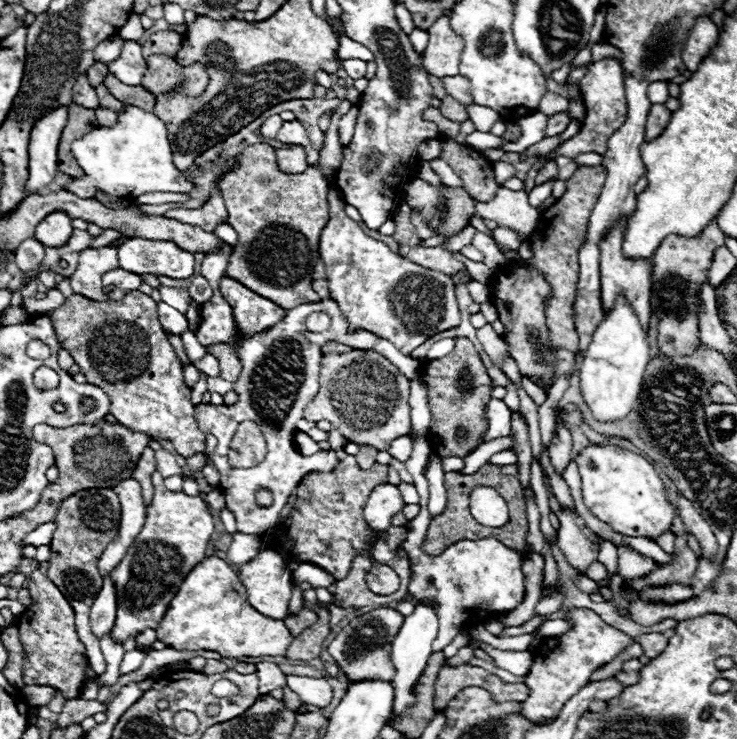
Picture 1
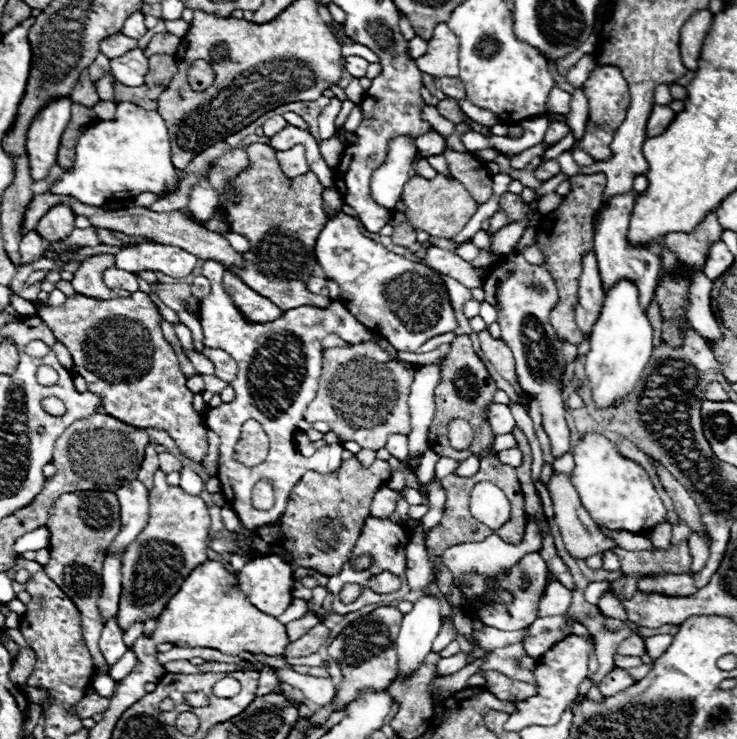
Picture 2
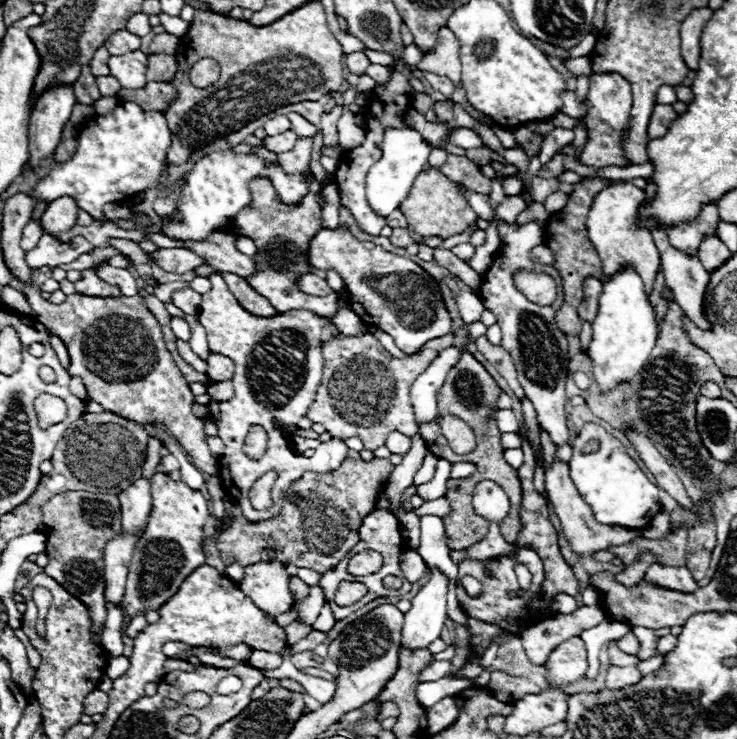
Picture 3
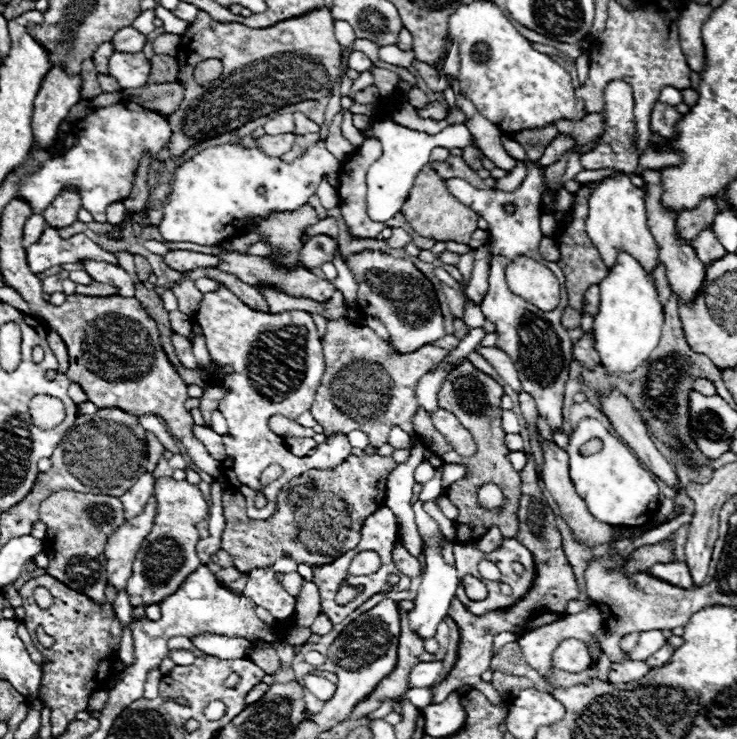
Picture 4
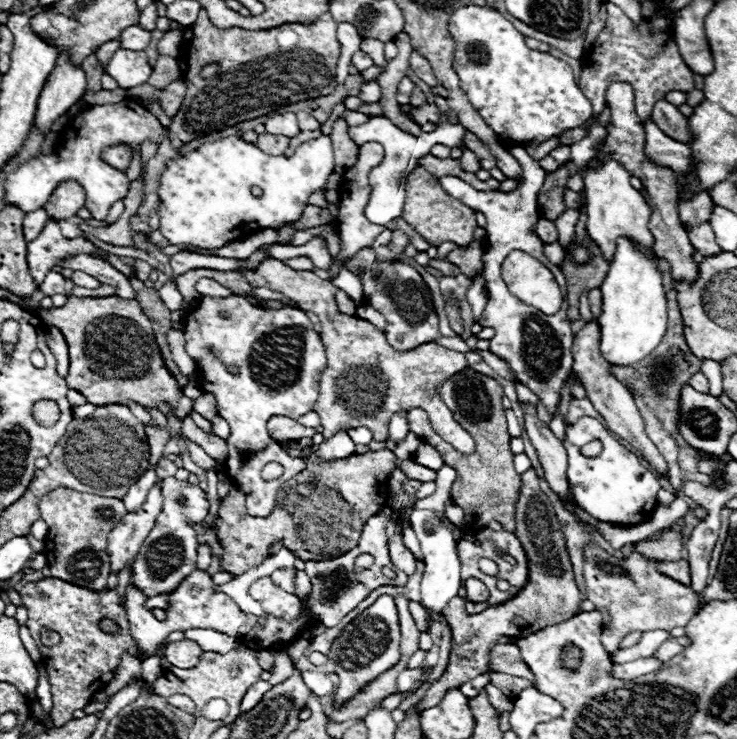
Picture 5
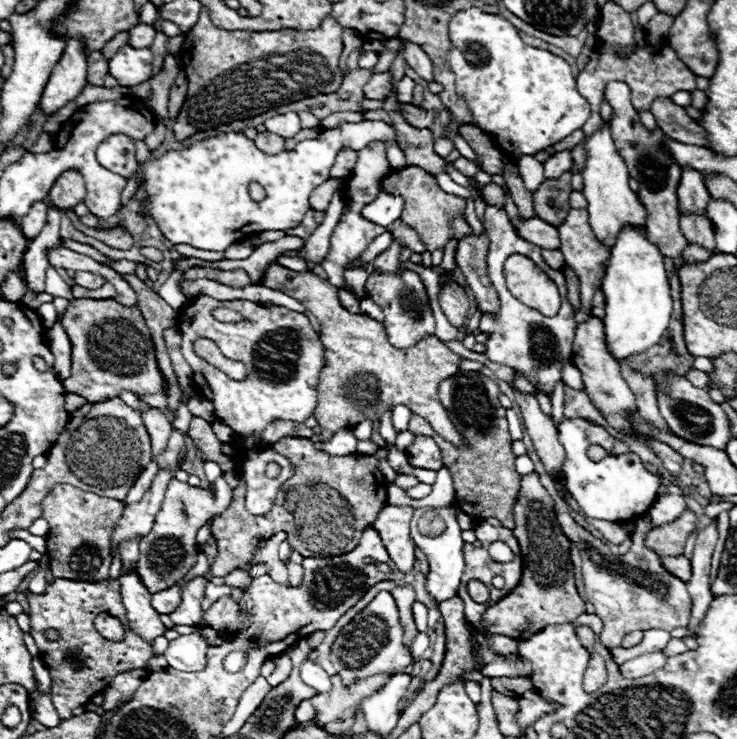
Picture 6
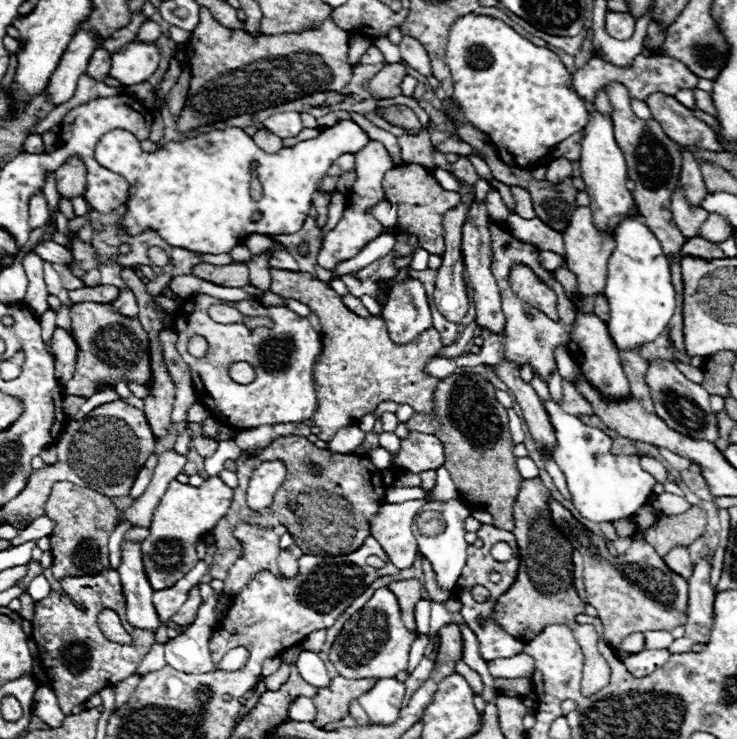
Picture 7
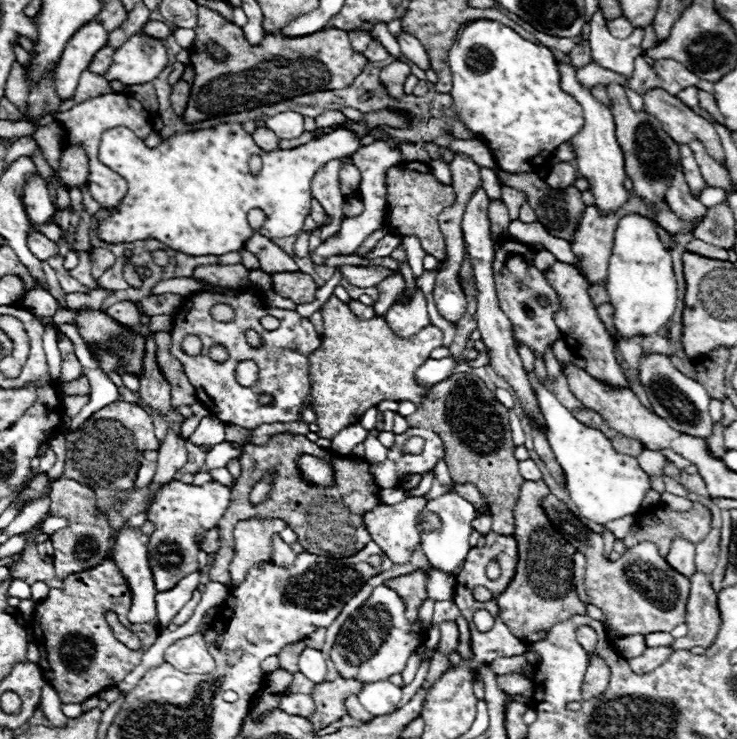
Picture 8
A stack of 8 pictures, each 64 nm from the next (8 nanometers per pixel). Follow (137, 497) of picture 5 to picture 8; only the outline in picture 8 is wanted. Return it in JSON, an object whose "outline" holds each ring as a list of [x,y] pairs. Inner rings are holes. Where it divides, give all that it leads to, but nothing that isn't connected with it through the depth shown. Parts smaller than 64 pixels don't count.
{"outline":[[[146,450],[142,464],[140,464],[140,470],[138,470],[138,476],[136,476],[136,488],[148,486],[152,482],[154,474],[156,474],[156,466],[158,466],[158,452]]]}

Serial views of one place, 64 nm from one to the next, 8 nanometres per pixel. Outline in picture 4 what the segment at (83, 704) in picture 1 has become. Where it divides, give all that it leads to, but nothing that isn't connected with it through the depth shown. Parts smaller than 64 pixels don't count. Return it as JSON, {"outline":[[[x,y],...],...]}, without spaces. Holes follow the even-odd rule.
{"outline":[[[98,690],[94,692],[90,698],[88,698],[88,712],[94,712],[94,710],[102,710],[104,704],[108,700],[108,690]]]}

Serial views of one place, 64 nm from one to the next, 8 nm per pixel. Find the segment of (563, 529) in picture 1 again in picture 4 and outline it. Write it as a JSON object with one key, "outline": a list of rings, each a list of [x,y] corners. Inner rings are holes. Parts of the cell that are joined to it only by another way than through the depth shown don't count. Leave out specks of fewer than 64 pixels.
{"outline":[[[538,434],[538,440],[540,440],[540,446],[542,446],[542,454],[544,454],[544,466],[542,466],[542,480],[548,488],[548,492],[552,494],[552,498],[556,500],[556,504],[560,506],[562,510],[562,516],[566,520],[566,524],[572,528],[574,536],[580,540],[580,542],[586,542],[588,546],[594,546],[594,544],[602,544],[602,542],[612,542],[614,540],[614,528],[610,528],[610,524],[602,524],[598,522],[596,518],[592,518],[592,514],[588,512],[584,500],[576,494],[574,490],[574,484],[568,476],[568,454],[566,450],[562,450],[554,440],[552,442],[546,442],[540,434]]]}

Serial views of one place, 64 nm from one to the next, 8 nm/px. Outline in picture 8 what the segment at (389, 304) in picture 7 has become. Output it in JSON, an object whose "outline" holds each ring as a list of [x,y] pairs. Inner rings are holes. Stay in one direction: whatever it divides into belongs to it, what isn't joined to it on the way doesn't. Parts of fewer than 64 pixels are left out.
{"outline":[[[416,290],[414,298],[410,304],[394,304],[388,314],[384,316],[384,320],[388,322],[390,330],[396,334],[396,336],[402,336],[402,338],[408,338],[412,334],[416,334],[418,330],[426,328],[430,324],[430,318],[428,318],[428,310],[426,310],[426,300],[422,296],[420,290]]]}

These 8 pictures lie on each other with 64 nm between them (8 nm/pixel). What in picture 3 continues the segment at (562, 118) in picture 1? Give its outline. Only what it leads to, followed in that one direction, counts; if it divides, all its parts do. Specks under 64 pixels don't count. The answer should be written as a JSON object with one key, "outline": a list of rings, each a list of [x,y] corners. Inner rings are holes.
{"outline":[[[554,128],[554,130],[544,138],[544,142],[542,142],[542,150],[540,150],[540,154],[538,154],[540,162],[542,162],[542,164],[550,162],[564,146],[572,144],[572,140],[574,140],[574,132],[572,132],[572,130]]]}

